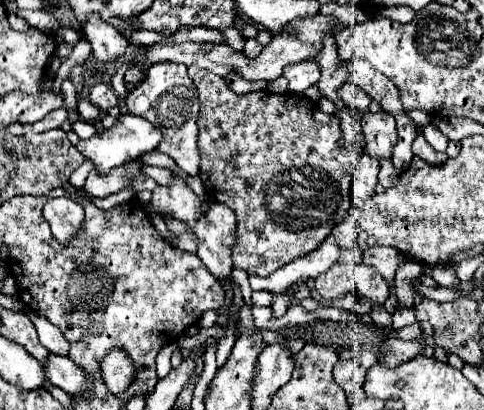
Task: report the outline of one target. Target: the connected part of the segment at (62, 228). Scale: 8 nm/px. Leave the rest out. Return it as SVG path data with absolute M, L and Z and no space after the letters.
M57 197L57 199L49 199L45 203L43 217L51 225L53 237L61 245L69 245L71 239L77 237L79 231L83 229L85 209L69 197Z

